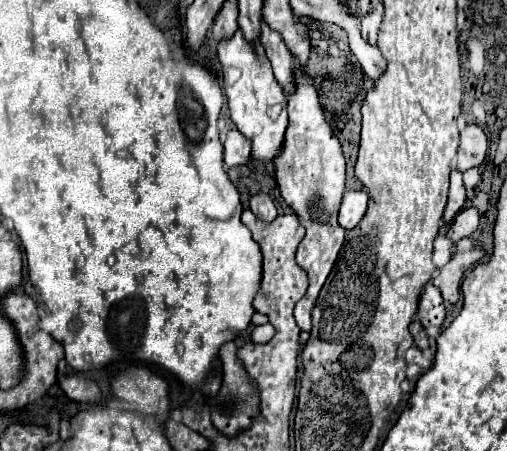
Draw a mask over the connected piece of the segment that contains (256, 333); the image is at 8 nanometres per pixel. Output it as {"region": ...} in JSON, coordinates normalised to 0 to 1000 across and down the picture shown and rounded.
{"region":[[[519,718],[519,723],[503,723],[499,736],[495,736],[495,758],[503,763],[523,763],[538,749],[542,741],[542,727],[535,718]]]}

